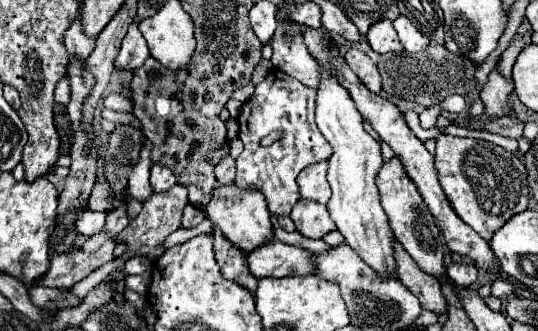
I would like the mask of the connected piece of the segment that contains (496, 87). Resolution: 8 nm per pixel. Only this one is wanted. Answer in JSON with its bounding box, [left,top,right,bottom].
[479,71,513,119]

